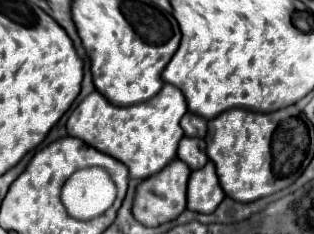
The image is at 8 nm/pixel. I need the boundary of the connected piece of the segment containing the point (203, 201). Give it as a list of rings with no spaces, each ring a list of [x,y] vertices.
[[[208,161],[202,169],[192,171],[188,181],[188,209],[196,213],[214,213],[222,203],[224,191],[220,187],[214,163]]]

